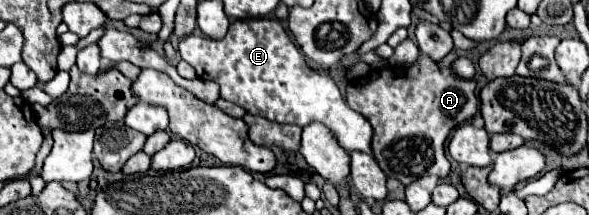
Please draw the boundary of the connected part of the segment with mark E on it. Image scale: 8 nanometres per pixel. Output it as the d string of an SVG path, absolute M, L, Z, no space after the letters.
M235 20L223 40L185 36L179 42L179 54L195 68L201 80L219 84L221 98L245 108L247 114L297 126L321 122L333 132L343 150L359 150L373 156L373 128L369 120L347 106L337 84L327 74L319 74L307 66L303 54L277 20Z

